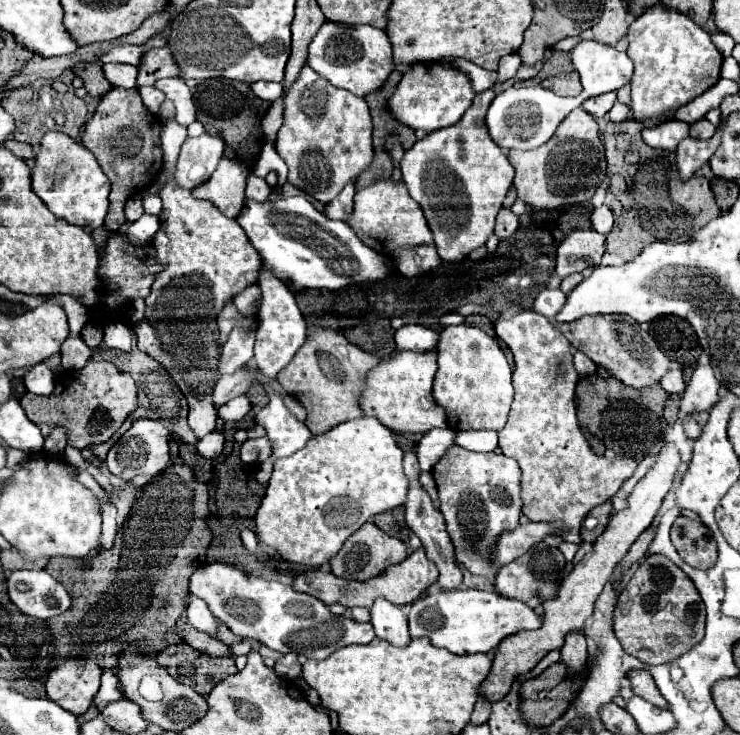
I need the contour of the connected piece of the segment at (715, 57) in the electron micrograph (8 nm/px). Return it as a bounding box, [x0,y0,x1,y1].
[627,5,723,123]

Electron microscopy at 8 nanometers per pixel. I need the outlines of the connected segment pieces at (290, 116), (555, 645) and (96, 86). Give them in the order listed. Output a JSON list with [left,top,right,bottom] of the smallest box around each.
[[275,65,373,205],[479,443,681,701],[73,61,113,99]]

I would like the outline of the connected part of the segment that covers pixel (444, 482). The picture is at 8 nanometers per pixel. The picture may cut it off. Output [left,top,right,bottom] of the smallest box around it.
[431,445,521,583]

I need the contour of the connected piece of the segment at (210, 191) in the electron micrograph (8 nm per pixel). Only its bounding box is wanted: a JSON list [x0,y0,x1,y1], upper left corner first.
[193,157,249,217]

